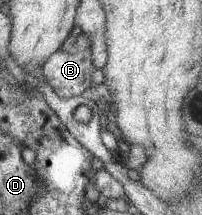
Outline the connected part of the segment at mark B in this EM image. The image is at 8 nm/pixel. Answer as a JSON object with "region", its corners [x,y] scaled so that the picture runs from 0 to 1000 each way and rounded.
{"region":[[[401,149],[381,167],[347,163],[312,209],[257,247],[208,302],[208,349],[262,423],[317,456],[401,447],[421,414],[450,414],[450,344],[475,326],[450,284],[455,191],[446,163]]]}

